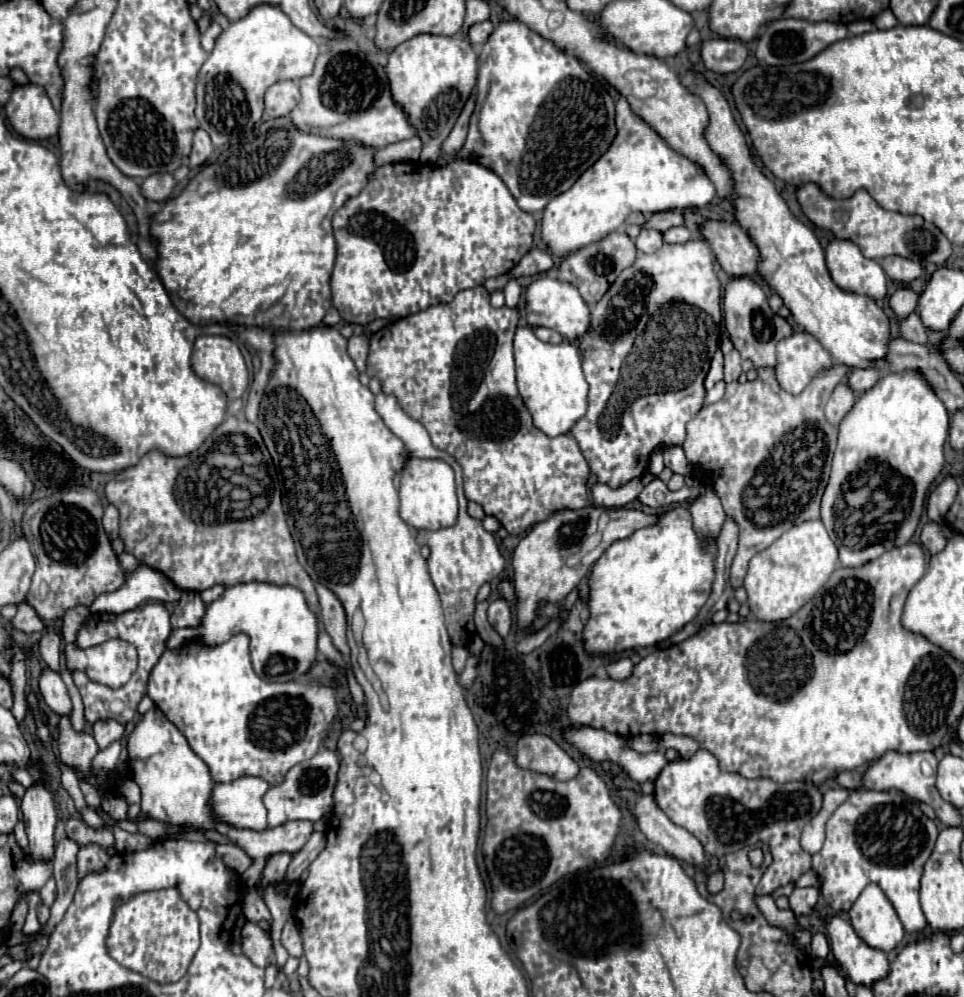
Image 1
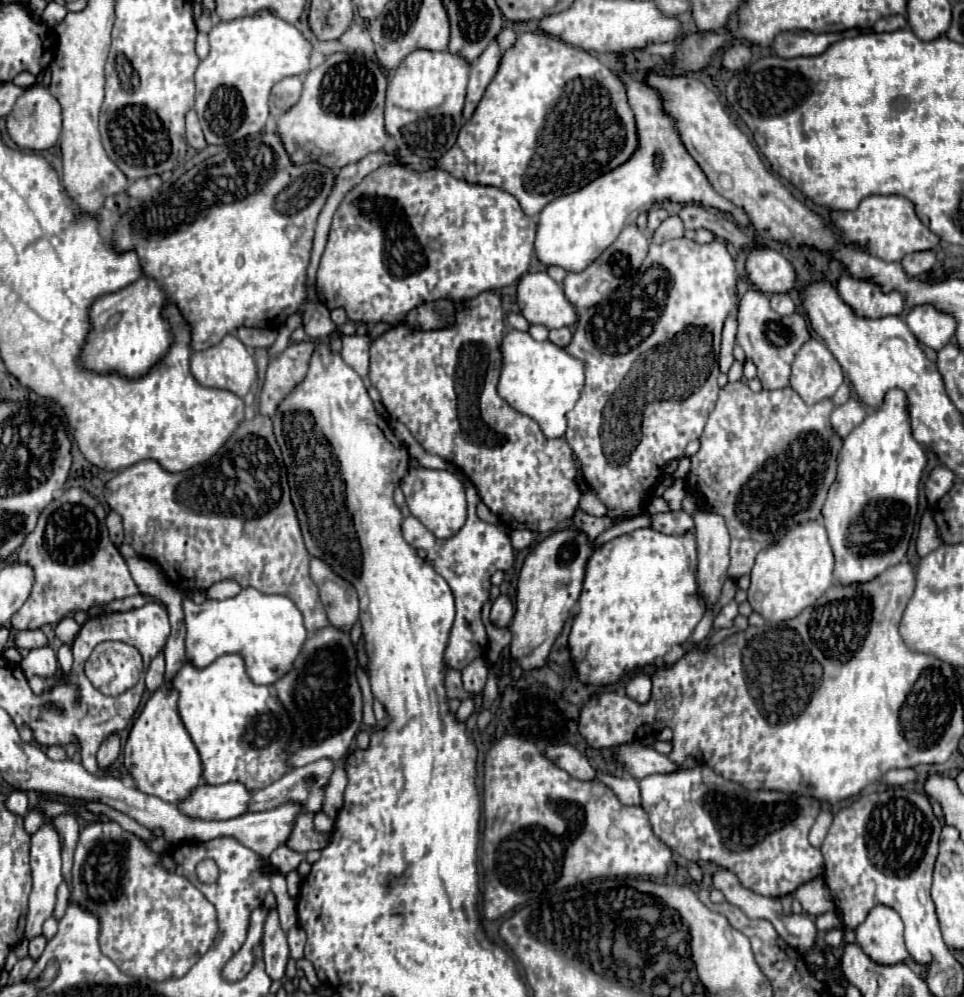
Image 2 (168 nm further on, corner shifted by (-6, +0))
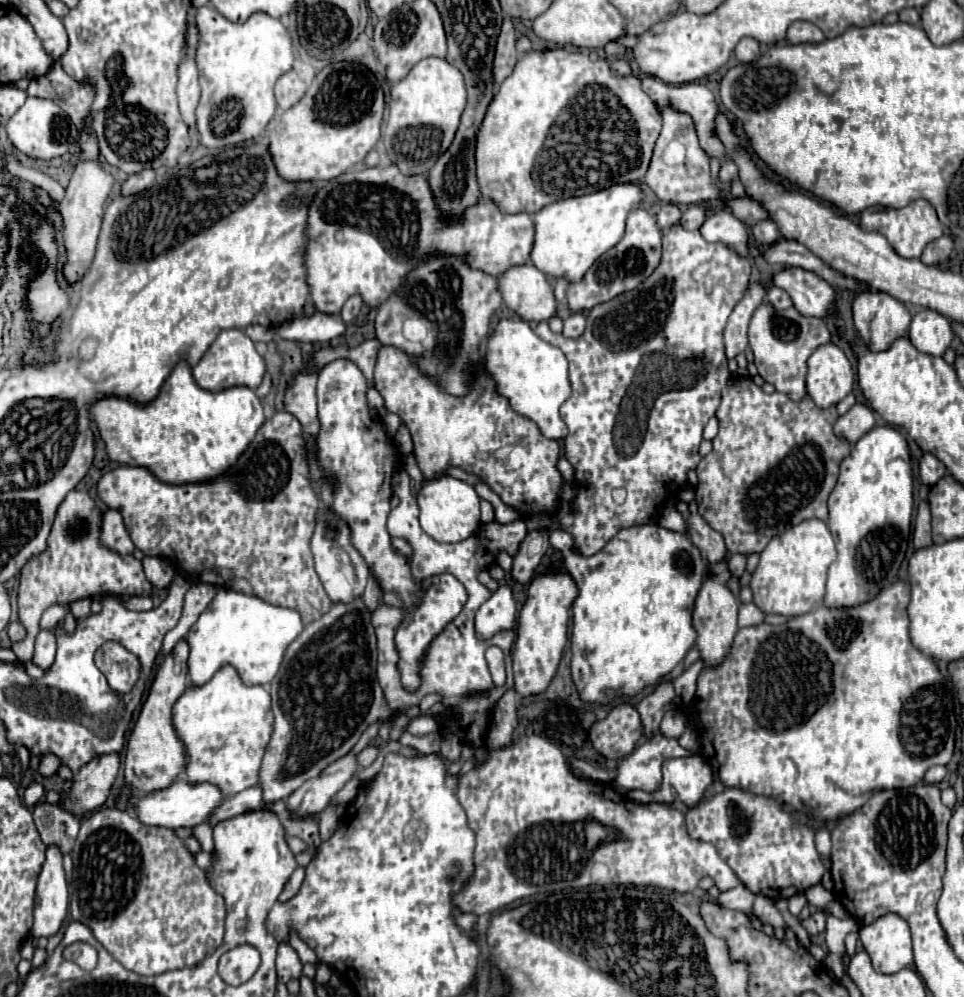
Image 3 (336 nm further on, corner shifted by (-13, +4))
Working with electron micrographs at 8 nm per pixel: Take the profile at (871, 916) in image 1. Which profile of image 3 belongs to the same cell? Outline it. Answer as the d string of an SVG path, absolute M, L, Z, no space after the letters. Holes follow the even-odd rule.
M886 913L874 923L860 927L860 941L876 971L894 973L914 961L908 923L896 913Z

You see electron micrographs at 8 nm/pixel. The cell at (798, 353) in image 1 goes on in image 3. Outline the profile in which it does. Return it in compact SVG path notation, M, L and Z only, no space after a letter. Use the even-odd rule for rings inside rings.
M834 343L820 345L806 361L806 391L818 407L836 405L854 385L854 373L844 351Z

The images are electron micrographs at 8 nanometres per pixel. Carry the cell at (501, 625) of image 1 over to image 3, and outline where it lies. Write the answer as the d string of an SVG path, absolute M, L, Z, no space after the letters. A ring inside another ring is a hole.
M500 585L496 593L478 609L476 627L478 637L486 639L486 635L494 635L494 631L514 629L516 625L516 601L508 585Z

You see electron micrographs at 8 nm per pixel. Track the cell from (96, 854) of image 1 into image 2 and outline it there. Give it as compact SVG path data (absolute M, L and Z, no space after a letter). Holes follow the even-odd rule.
M95 821L79 833L79 843L77 843L77 849L75 849L75 859L73 859L73 869L71 869L71 903L79 903L79 907L83 907L85 911L91 911L93 915L99 915L99 923L101 923L99 947L101 947L103 955L107 955L125 975L131 975L131 977L147 977L151 981L165 981L165 979L173 979L173 977L183 977L197 963L197 959L201 959L209 951L209 947L213 945L215 935L217 935L215 907L205 899L205 895L187 877L181 877L181 875L175 875L175 873L167 871L161 865L161 853L151 851L149 845L143 839L125 831L115 821L107 821L107 823Z

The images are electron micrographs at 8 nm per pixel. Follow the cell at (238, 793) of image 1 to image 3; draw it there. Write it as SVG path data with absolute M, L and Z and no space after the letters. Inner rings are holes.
M180 779L166 791L156 791L142 799L130 799L130 801L136 805L138 819L142 823L176 829L176 827L196 827L208 821L208 817L226 801L226 795L212 783L188 783Z

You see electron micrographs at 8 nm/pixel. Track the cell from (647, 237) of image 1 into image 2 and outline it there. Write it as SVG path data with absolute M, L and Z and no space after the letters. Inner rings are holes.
M671 215L667 217L659 229L651 235L651 241L653 243L665 243L669 239L677 239L677 237L683 237L685 233L685 227L683 227L683 221L679 219L679 215Z

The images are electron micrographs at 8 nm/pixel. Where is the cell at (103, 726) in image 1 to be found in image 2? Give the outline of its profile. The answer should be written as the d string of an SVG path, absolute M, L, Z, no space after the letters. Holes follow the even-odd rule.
M109 735L109 737L101 743L101 747L99 747L99 751L97 751L97 763L99 763L99 767L103 767L103 769L111 767L111 765L115 763L115 759L119 757L119 751L121 751L119 737L117 737L117 735Z

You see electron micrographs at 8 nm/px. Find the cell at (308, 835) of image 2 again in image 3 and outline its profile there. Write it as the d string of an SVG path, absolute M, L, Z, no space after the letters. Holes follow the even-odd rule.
M350 779L350 781L332 797L332 803L350 803L350 801L356 797L356 793L358 793L358 785L360 785L358 779Z

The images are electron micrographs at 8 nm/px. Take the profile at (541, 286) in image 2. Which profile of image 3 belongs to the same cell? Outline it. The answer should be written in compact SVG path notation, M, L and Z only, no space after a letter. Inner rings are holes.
M534 265L512 267L510 271L506 271L506 275L502 275L500 287L502 287L502 297L506 307L516 311L524 321L548 321L558 313L558 301L554 297L552 281L546 273L542 273Z

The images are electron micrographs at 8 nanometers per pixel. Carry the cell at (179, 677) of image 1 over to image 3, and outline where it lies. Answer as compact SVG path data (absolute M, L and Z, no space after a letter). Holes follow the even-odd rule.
M224 665L208 683L194 687L190 685L174 705L174 727L178 737L184 741L188 751L186 775L192 783L218 783L226 795L236 795L248 787L260 783L260 767L266 747L274 731L274 713L270 707L270 693L262 685L246 685L232 665Z

